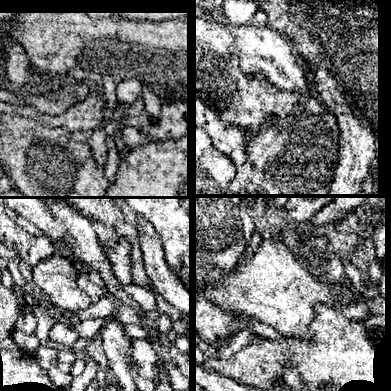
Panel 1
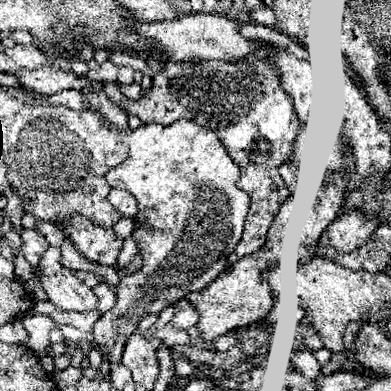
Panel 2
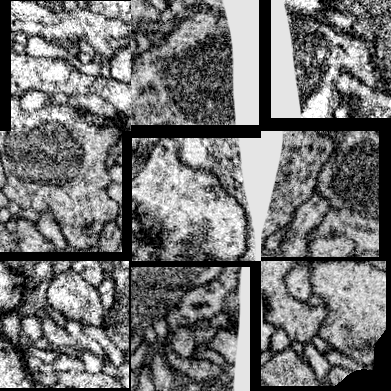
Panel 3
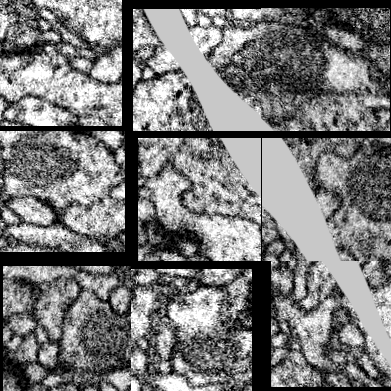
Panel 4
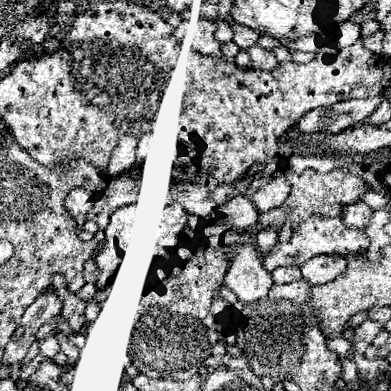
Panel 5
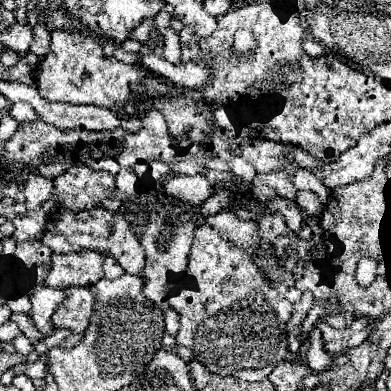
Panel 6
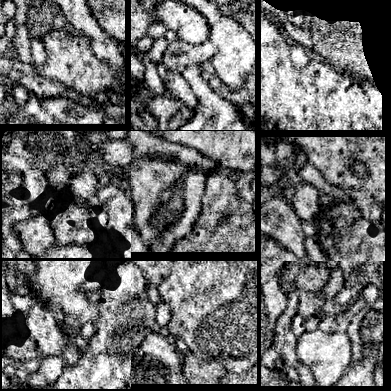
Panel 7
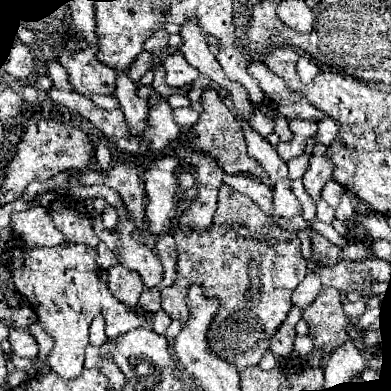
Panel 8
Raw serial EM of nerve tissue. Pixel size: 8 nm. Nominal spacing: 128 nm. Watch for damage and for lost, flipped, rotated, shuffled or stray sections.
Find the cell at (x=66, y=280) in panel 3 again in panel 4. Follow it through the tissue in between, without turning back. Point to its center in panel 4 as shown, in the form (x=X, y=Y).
(x=93, y=339)

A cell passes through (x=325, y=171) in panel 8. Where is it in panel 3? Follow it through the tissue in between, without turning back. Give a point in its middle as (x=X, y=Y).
(x=267, y=295)

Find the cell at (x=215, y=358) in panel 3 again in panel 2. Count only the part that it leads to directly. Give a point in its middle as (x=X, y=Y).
(x=166, y=334)

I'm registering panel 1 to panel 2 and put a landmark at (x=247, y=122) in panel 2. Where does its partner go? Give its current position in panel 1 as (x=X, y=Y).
(x=239, y=121)

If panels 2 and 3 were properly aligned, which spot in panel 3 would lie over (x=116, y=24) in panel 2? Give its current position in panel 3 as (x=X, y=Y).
(x=111, y=24)

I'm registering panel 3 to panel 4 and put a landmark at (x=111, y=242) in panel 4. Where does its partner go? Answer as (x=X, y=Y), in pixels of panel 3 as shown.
(x=105, y=235)

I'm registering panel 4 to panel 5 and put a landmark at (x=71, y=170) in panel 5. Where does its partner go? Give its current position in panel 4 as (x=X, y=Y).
(x=331, y=167)

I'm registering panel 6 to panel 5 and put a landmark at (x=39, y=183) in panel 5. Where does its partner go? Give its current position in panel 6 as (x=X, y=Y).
(x=343, y=184)

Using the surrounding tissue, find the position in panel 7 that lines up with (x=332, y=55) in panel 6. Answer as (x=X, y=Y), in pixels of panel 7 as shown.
(x=322, y=54)

